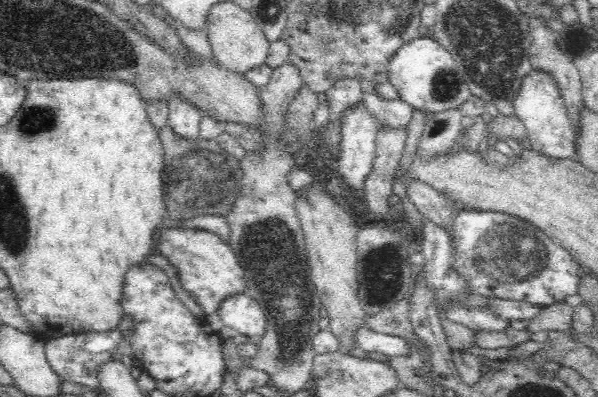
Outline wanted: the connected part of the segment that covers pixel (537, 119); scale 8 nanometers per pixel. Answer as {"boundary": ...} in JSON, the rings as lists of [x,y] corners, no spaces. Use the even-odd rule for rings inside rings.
{"boundary":[[[532,68],[525,76],[518,98],[515,98],[514,108],[515,115],[525,123],[530,146],[533,149],[560,160],[567,160],[576,152],[573,126],[571,126],[560,89],[551,74]]]}

